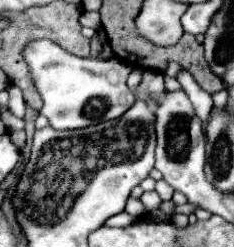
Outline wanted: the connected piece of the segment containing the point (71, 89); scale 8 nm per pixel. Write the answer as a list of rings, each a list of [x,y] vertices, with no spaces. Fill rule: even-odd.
[[[37,39],[25,45],[23,59],[29,67],[33,85],[43,99],[39,115],[47,117],[53,129],[81,129],[101,121],[117,119],[135,103],[135,95],[125,83],[133,67],[125,61],[119,61],[117,57],[83,59],[71,55],[49,39]]]

